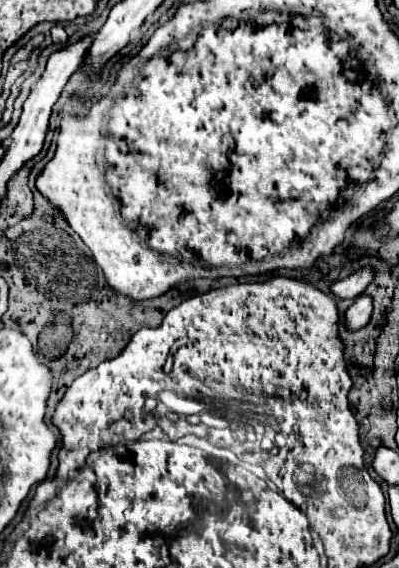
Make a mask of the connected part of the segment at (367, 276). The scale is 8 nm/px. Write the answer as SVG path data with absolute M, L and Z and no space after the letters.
M364 267L362 271L356 271L354 275L332 283L332 295L336 299L356 299L364 293L364 289L368 287L368 283L374 279L374 273L370 267Z

